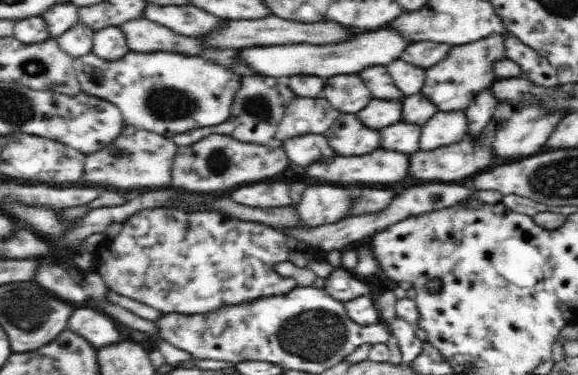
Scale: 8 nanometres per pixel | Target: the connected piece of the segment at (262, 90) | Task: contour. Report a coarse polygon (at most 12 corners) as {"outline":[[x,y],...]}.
{"outline":[[242,76],[232,116],[172,140],[210,134],[270,144],[296,94],[275,77]]}

